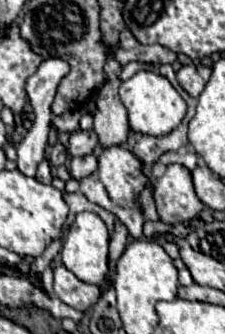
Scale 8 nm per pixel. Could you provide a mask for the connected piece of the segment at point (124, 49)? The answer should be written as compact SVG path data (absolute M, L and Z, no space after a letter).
M128 30L120 34L120 44L116 50L116 60L126 66L132 60L142 60L142 62L152 62L152 64L166 64L174 62L176 54L170 50L150 50L150 46L142 46Z

